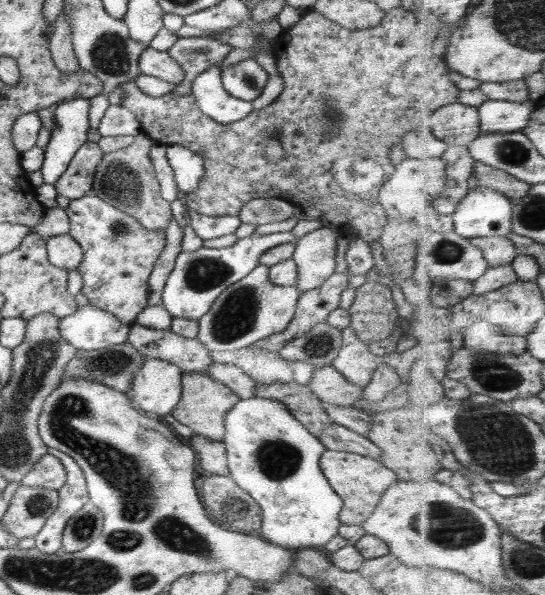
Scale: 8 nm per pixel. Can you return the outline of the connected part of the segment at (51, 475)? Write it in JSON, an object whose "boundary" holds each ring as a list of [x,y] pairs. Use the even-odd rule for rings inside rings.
{"boundary":[[[48,452],[41,456],[39,461],[31,467],[31,471],[23,478],[20,484],[59,490],[65,484],[66,477],[66,469],[59,457],[55,457]]]}

